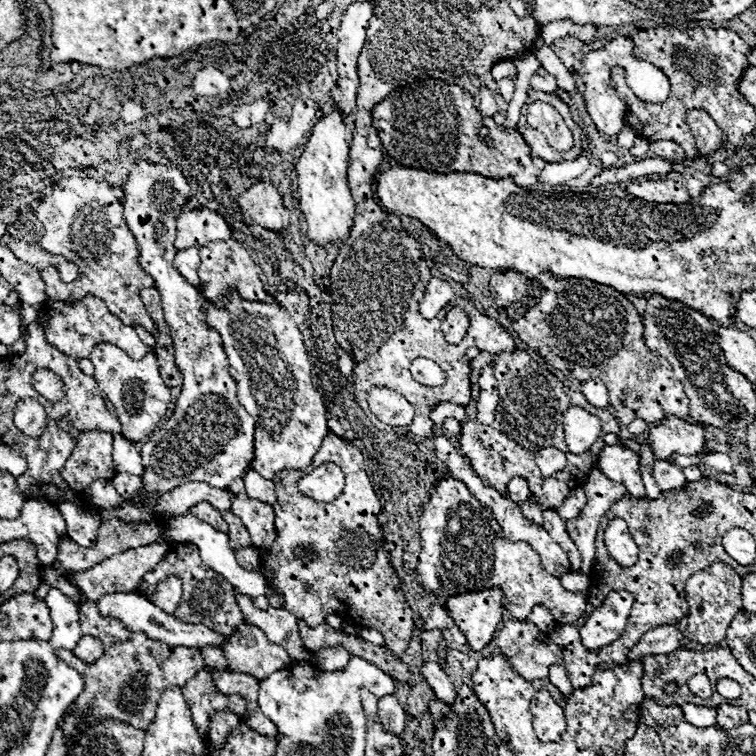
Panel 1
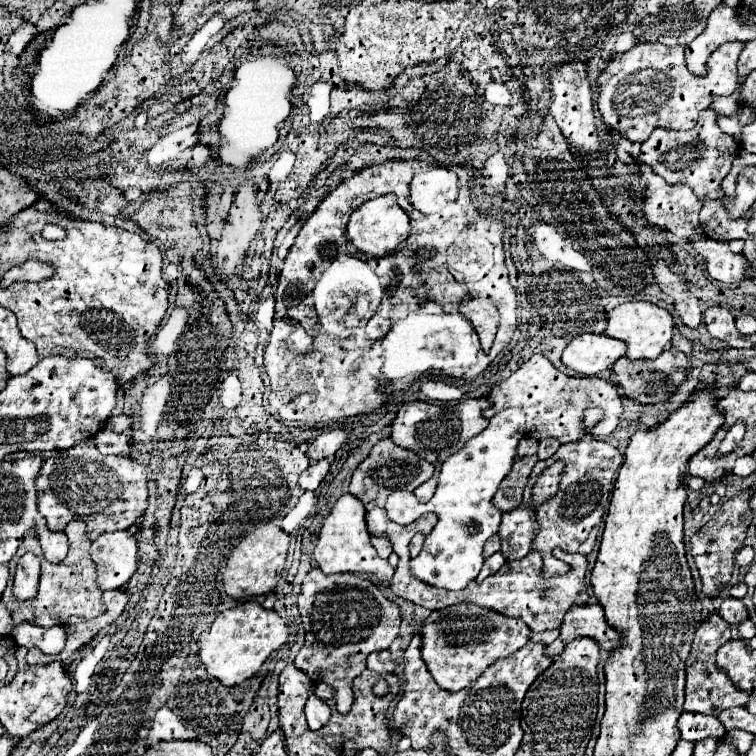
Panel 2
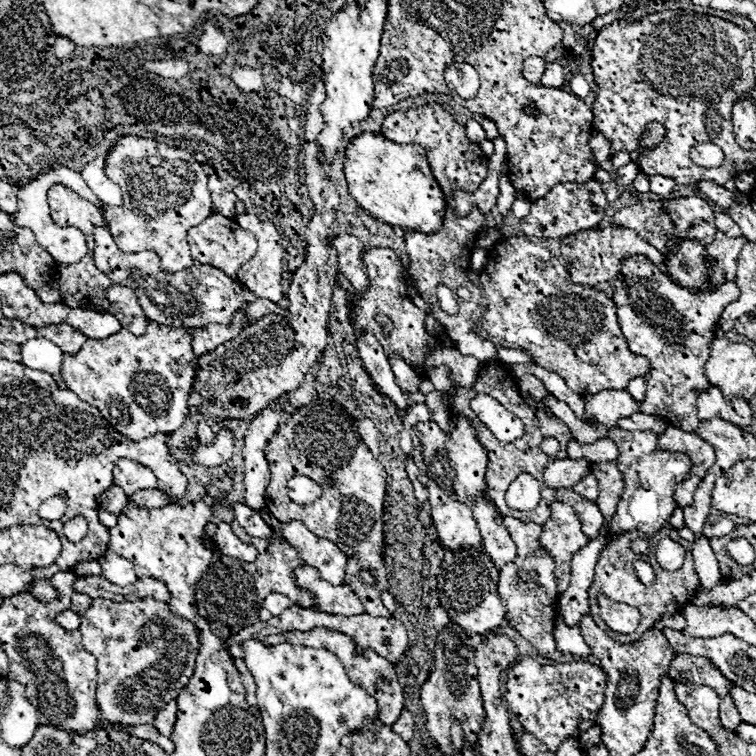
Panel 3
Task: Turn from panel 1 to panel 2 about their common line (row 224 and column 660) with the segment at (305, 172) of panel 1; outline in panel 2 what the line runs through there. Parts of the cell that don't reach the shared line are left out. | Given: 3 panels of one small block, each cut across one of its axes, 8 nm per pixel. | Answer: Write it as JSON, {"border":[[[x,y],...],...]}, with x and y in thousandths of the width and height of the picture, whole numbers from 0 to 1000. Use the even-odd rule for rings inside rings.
{"border":[[[828,399],[815,405],[804,415],[804,431],[799,437],[802,444],[828,452],[828,474],[833,476],[847,476],[847,474],[865,476],[873,466],[886,460],[889,439],[892,439],[892,426],[884,410],[860,399]]]}

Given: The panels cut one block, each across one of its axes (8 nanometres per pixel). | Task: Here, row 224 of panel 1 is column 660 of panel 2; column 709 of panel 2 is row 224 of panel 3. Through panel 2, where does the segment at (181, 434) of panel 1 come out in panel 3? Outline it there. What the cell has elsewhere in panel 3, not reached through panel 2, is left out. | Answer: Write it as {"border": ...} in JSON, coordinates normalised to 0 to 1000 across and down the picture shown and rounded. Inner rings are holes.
{"border":[[[190,183],[190,246],[183,249],[183,275],[135,275],[135,278],[156,328],[167,333],[201,331],[214,341],[214,357],[220,357],[222,362],[233,362],[235,357],[246,357],[246,352],[257,349],[257,341],[251,339],[246,323],[246,304],[262,299],[280,283],[275,233],[270,230],[267,217],[259,214],[257,206],[251,206],[249,201]]]}

